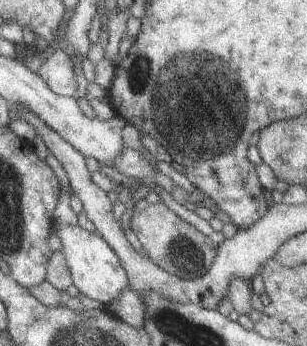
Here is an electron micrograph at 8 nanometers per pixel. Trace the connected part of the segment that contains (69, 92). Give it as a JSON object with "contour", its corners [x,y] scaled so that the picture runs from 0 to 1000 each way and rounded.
{"contour":[[[189,130],[156,159],[143,159],[143,182],[124,194],[117,217],[130,217],[156,257],[195,280],[235,280],[248,263],[235,171]]]}

